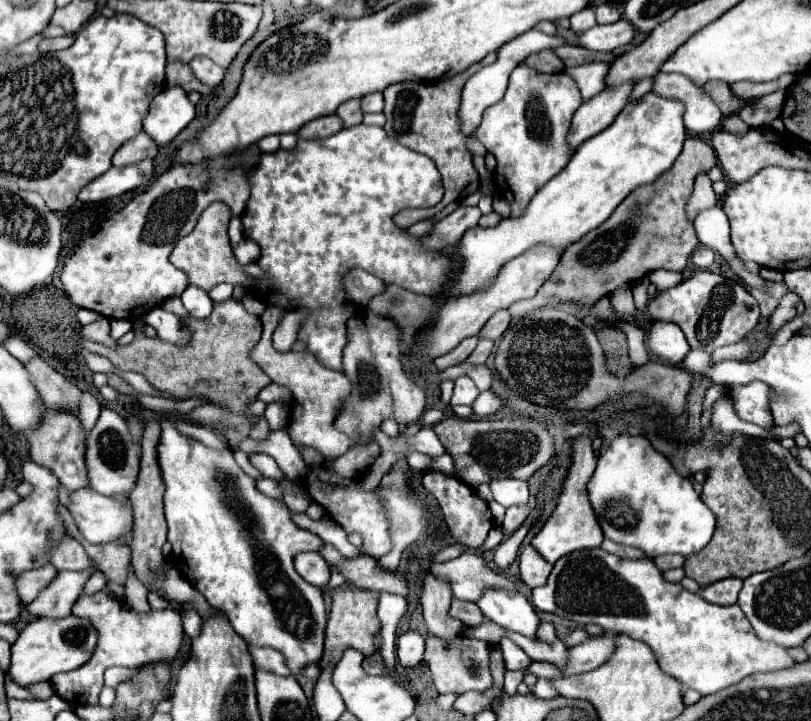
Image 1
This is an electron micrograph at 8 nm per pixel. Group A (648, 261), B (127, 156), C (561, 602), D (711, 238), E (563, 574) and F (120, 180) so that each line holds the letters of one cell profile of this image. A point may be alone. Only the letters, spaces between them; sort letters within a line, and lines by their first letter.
A
B
C E
D
F

